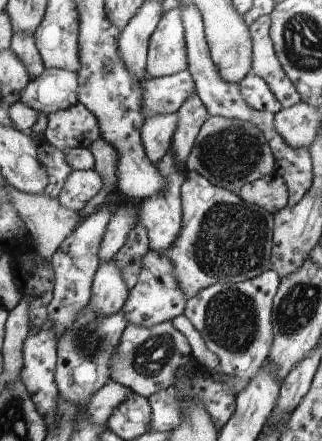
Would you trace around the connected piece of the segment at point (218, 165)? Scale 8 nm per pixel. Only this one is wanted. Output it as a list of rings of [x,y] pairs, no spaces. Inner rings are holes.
[[[209,116],[204,123],[204,129],[200,131],[200,141],[196,141],[196,149],[192,149],[192,157],[186,161],[186,171],[197,171],[207,177],[213,184],[221,188],[231,189],[238,195],[241,189],[253,181],[271,176],[276,171],[274,153],[268,143],[269,136],[266,135],[255,123],[232,119],[224,116]]]

